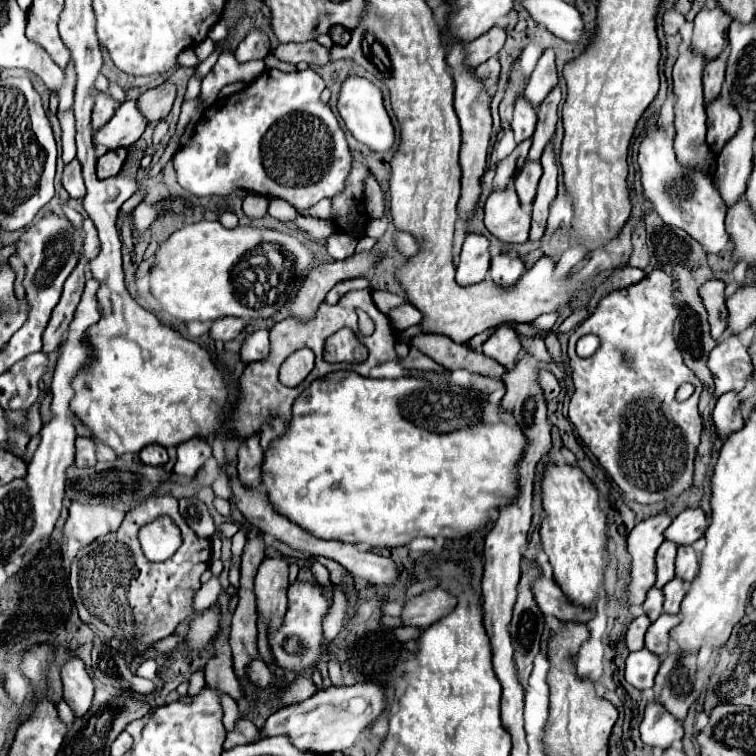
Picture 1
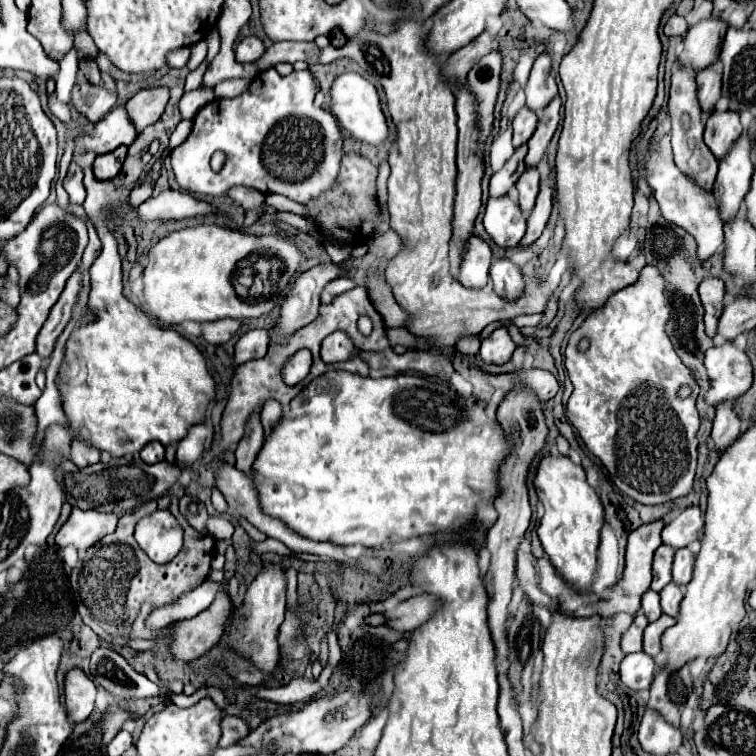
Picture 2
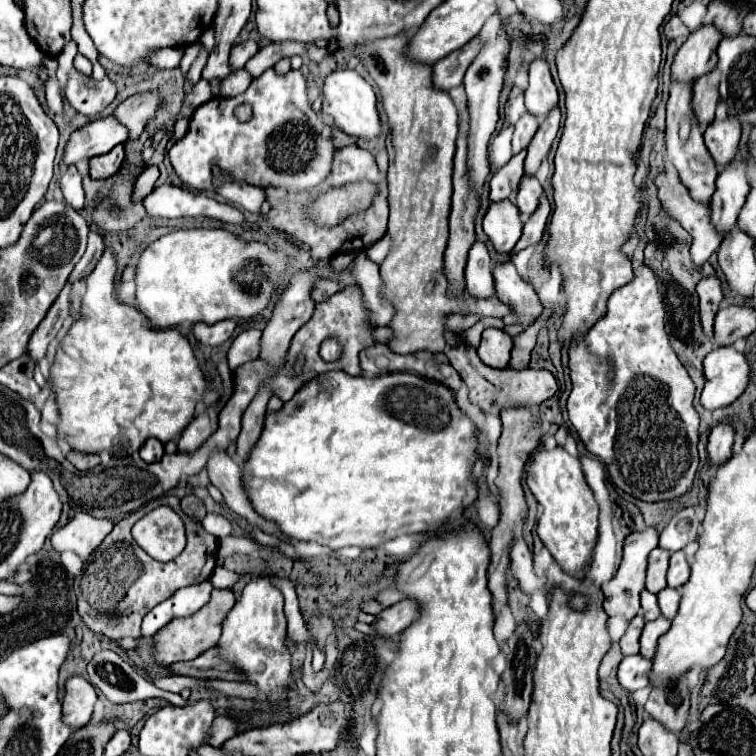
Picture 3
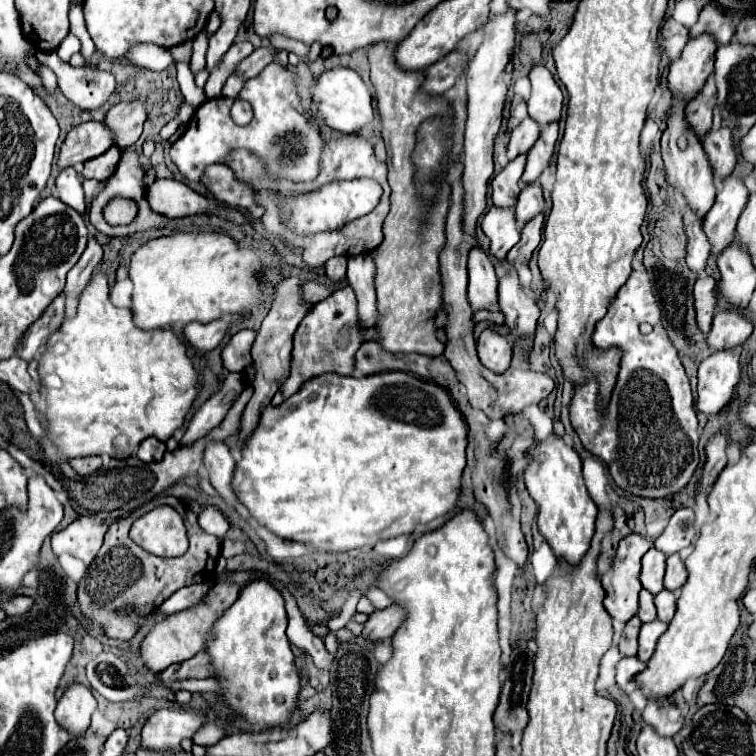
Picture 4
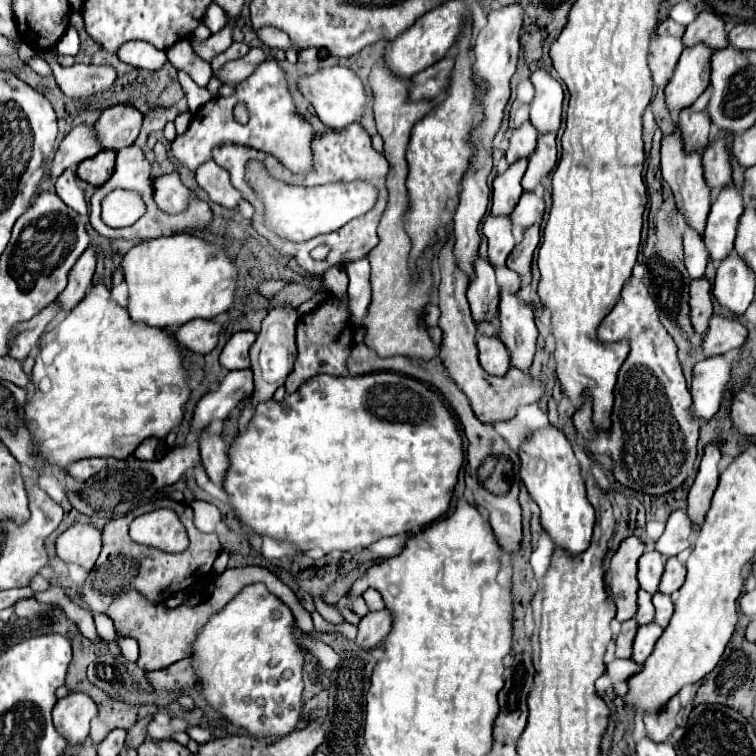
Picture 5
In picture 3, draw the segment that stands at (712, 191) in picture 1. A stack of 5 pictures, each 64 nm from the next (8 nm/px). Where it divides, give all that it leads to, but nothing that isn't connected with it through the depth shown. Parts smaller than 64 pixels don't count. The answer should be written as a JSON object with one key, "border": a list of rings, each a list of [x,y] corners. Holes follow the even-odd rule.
{"border":[[[666,162],[666,172],[660,174],[656,178],[656,186],[658,186],[658,196],[662,200],[662,206],[668,210],[670,216],[674,216],[692,236],[692,246],[690,246],[690,256],[692,256],[692,264],[696,268],[702,268],[702,264],[710,258],[712,252],[718,250],[722,238],[716,234],[716,230],[710,224],[710,206],[704,204],[696,204],[690,196],[688,190],[684,188],[684,184],[680,184],[680,178],[676,176],[676,172],[672,172],[672,164]]]}

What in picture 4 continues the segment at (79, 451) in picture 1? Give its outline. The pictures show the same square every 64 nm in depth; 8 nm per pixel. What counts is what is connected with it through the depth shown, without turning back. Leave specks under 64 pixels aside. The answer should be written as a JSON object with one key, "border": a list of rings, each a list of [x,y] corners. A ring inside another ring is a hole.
{"border":[[[88,456],[88,458],[74,458],[70,460],[70,466],[74,468],[74,472],[78,476],[90,476],[92,472],[96,472],[102,466],[102,458],[100,456]]]}

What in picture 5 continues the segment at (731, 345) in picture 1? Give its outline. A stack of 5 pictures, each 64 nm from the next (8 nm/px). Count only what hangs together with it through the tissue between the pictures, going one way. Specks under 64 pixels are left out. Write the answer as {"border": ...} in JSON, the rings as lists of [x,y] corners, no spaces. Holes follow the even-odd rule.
{"border":[[[712,356],[694,366],[692,372],[692,404],[690,414],[696,420],[708,422],[720,408],[722,392],[726,390],[726,384],[730,382],[730,368],[732,362],[728,362],[724,356]]]}

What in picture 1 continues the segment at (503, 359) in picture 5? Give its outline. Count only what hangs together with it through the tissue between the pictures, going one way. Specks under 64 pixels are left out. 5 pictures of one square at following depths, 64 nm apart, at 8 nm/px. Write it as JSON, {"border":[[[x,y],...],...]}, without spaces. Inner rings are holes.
{"border":[[[498,326],[494,330],[494,334],[484,342],[482,346],[482,352],[484,356],[500,362],[502,366],[508,366],[512,368],[514,362],[518,360],[520,352],[522,352],[522,346],[516,338],[516,332],[512,326]]]}

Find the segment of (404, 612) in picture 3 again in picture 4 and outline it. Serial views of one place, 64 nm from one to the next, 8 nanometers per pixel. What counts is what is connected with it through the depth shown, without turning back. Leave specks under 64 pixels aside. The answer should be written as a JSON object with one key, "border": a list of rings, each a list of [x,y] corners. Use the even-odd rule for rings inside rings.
{"border":[[[396,604],[388,606],[384,610],[376,610],[364,622],[362,638],[370,640],[370,642],[380,642],[380,640],[392,638],[398,624],[402,624],[402,620],[404,620],[404,610]]]}

